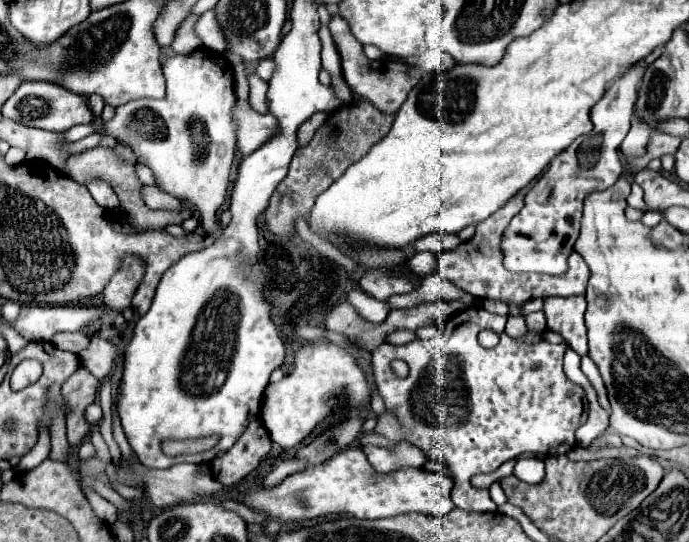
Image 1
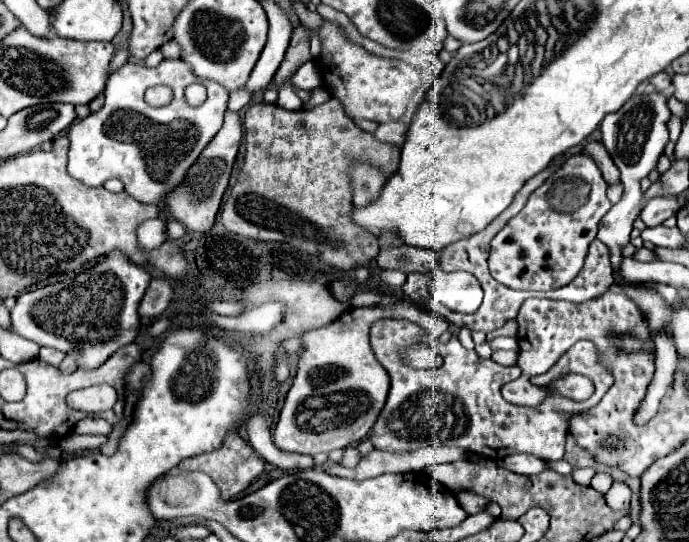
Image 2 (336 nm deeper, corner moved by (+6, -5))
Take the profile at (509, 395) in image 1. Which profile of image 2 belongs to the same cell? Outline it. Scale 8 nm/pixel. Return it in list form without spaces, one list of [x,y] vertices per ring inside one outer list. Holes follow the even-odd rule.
[[[388,319],[375,322],[370,329],[374,354],[390,374],[390,394],[370,436],[374,448],[378,450],[416,450],[430,444],[442,444],[466,448],[468,452],[486,456],[496,462],[518,452],[530,452],[546,462],[556,462],[564,456],[570,418],[580,410],[596,406],[596,402],[600,402],[600,398],[612,386],[612,376],[598,362],[596,348],[582,340],[564,352],[548,372],[532,376],[532,382],[550,382],[568,372],[584,374],[594,384],[594,394],[590,400],[570,404],[568,398],[548,396],[548,402],[542,402],[538,408],[514,406],[502,398],[500,388],[506,382],[522,376],[522,370],[518,366],[502,366],[492,358],[484,360],[474,350],[468,350],[466,356],[466,348],[462,348],[456,334],[452,334],[448,342],[438,342],[436,346],[438,354],[442,356],[440,368],[416,370],[404,364],[402,354],[406,348],[419,343],[419,330],[419,326],[410,326],[407,321]]]

